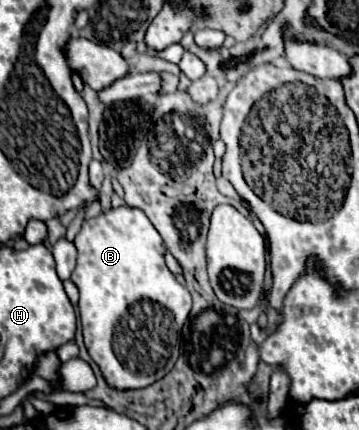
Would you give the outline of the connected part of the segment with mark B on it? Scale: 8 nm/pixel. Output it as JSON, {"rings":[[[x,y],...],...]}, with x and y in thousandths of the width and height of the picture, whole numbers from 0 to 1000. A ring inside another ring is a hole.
{"rings":[[[337,479],[237,512],[209,572],[220,595],[198,651],[220,670],[231,795],[253,837],[320,907],[421,898],[487,851],[504,763],[532,721],[532,684],[460,619],[443,540],[393,488]],[[415,698],[443,698],[443,707]]]}

